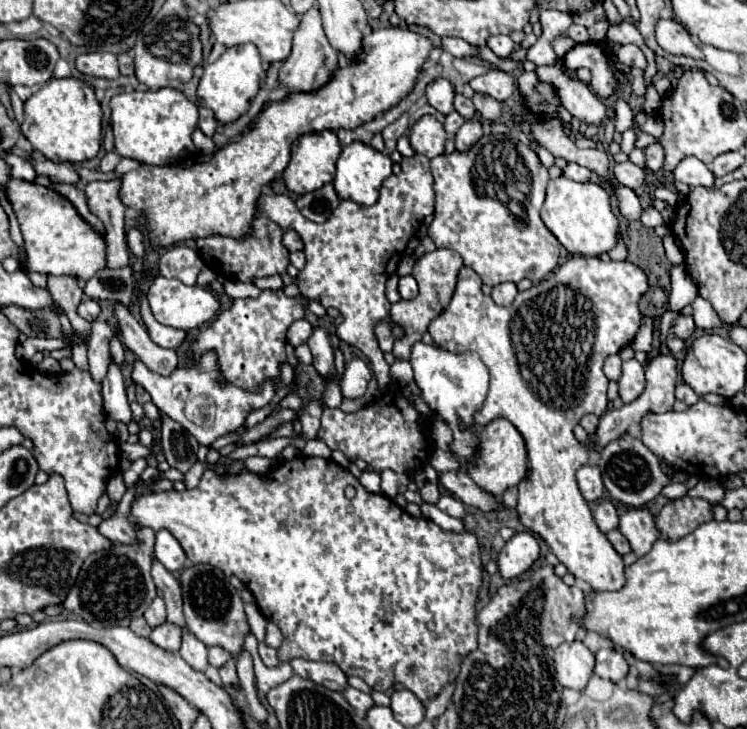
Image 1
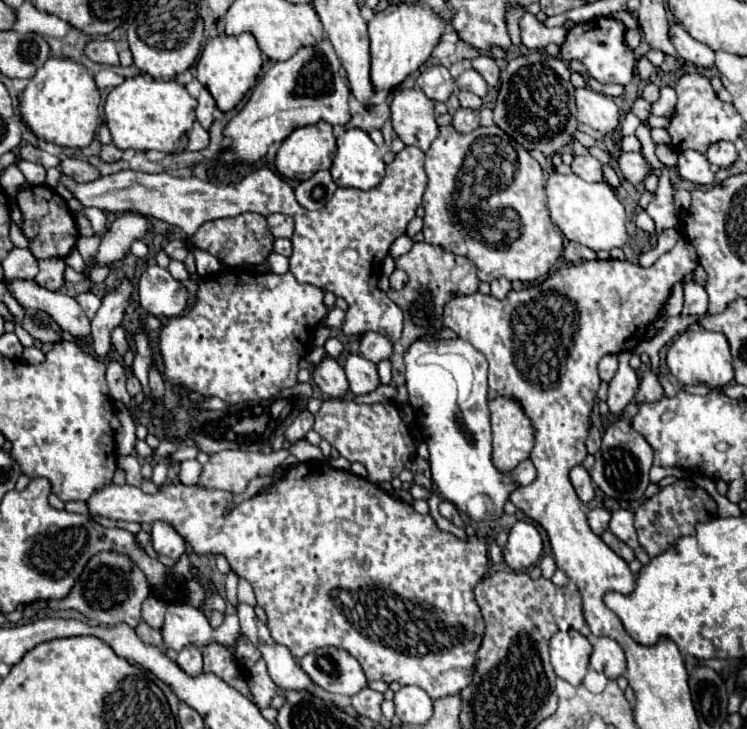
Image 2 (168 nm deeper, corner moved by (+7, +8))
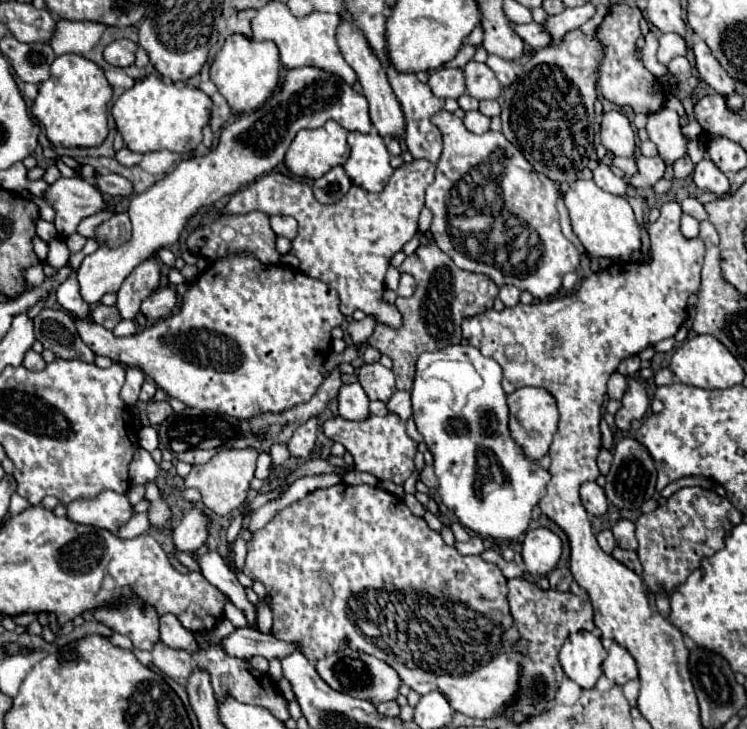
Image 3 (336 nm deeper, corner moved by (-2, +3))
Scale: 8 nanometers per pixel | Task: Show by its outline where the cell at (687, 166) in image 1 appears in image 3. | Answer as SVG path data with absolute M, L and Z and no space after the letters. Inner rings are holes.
M705 157L697 167L695 167L695 173L693 173L693 181L699 189L705 189L705 191L711 191L715 195L725 195L731 187L729 179L717 169L717 165Z

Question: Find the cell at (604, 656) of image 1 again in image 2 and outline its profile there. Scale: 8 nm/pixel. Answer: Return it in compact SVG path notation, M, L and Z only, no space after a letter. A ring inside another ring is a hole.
M598 638L594 642L594 652L590 656L590 666L608 678L618 678L626 668L624 650L618 646L618 642L610 638Z

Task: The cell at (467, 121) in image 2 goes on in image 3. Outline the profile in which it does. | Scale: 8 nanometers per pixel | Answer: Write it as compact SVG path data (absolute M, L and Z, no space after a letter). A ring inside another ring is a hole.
M467 111L467 115L463 117L463 123L469 131L473 133L485 133L489 131L489 117L485 117L481 111Z

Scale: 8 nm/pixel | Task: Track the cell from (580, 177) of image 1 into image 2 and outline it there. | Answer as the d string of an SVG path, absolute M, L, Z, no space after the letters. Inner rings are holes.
M590 154L574 156L570 166L572 166L572 172L578 174L580 178L584 178L586 182L600 182L600 180L604 180L602 164L594 156L590 156Z

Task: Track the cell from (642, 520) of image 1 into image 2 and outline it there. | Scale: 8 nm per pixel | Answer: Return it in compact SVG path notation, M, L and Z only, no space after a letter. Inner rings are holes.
M614 510L612 512L612 518L610 518L610 532L614 536L618 536L622 542L626 542L634 552L636 552L636 558L642 562L642 564L648 564L648 554L642 550L640 542L638 542L638 534L636 534L636 528L634 528L634 512L632 510Z

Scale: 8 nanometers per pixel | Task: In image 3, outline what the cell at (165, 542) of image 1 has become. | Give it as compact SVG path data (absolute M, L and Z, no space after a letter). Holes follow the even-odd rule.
M193 507L189 513L185 513L181 523L173 529L175 549L185 553L197 551L207 541L209 525L211 525L211 519L201 509Z

